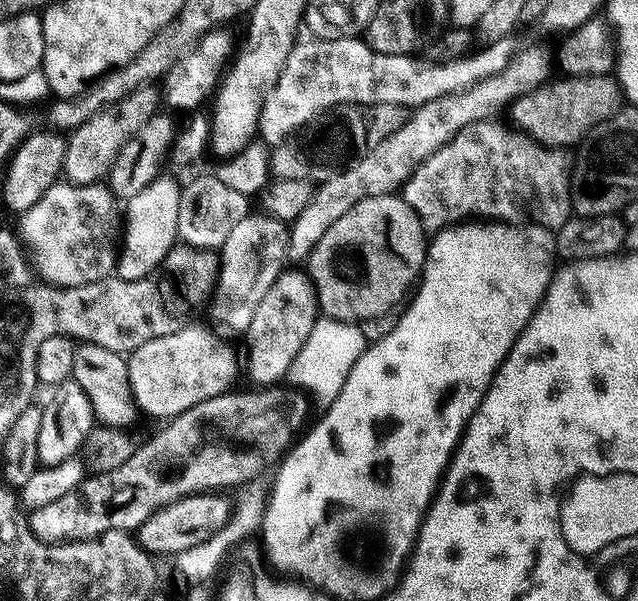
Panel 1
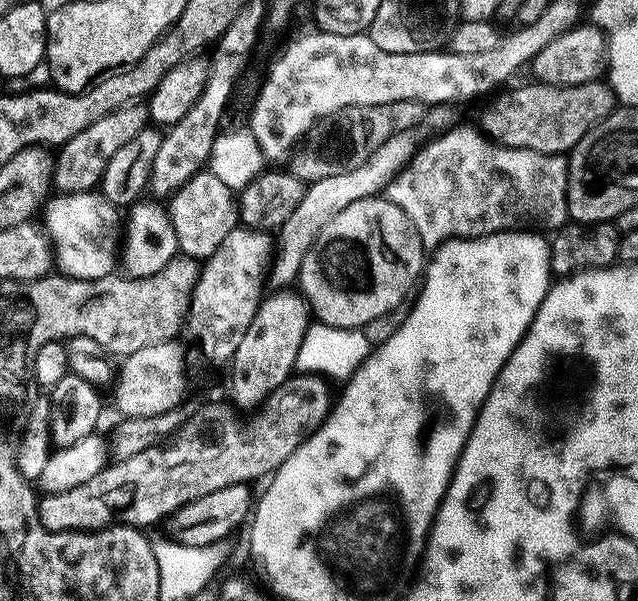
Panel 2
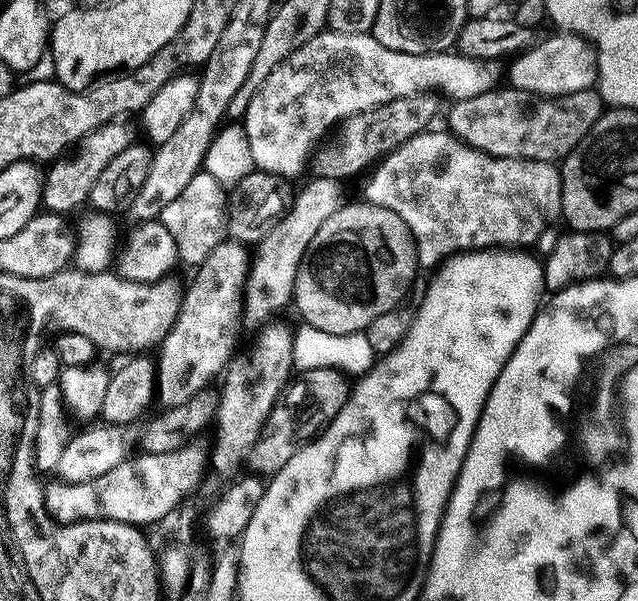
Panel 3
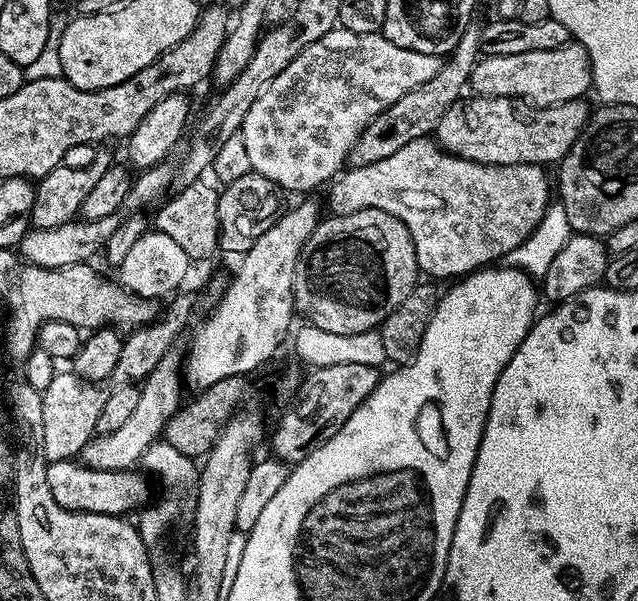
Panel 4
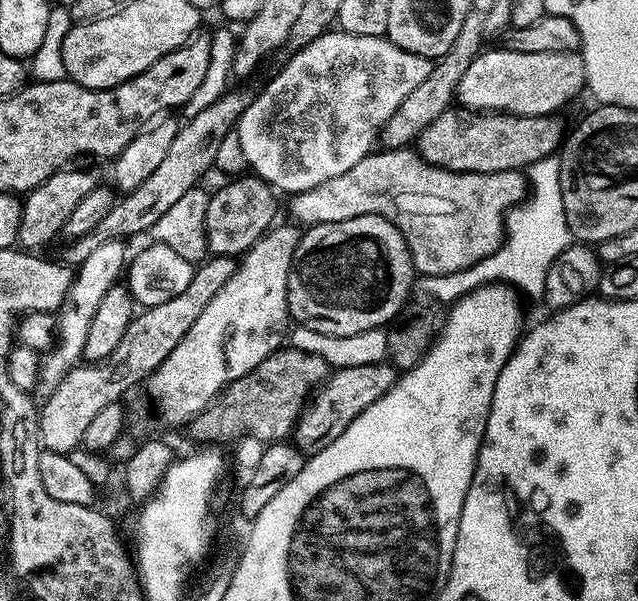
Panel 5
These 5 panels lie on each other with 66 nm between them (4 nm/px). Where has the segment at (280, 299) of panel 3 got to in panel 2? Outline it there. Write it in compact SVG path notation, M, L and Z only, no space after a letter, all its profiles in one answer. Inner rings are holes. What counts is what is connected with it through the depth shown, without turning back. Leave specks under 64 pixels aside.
M415 131L395 135L389 141L382 142L382 146L378 146L378 150L374 150L374 154L370 154L370 158L366 158L366 162L362 162L362 166L358 166L346 174L330 174L330 178L311 181L305 187L302 202L298 202L298 206L294 206L294 214L290 214L290 218L286 218L286 222L278 229L280 240L278 236L274 244L274 259L270 264L270 278L272 274L273 282L280 284L276 286L291 285L288 283L291 280L293 283L299 277L302 258L306 258L306 250L310 250L310 246L314 242L314 238L318 238L322 226L326 226L326 222L330 222L330 218L334 218L334 214L342 214L342 210L346 210L346 206L350 206L350 202L358 202L366 199L367 196L373 196L379 193L384 185L387 185L388 181L407 161L407 158L416 150L418 146L416 135Z

